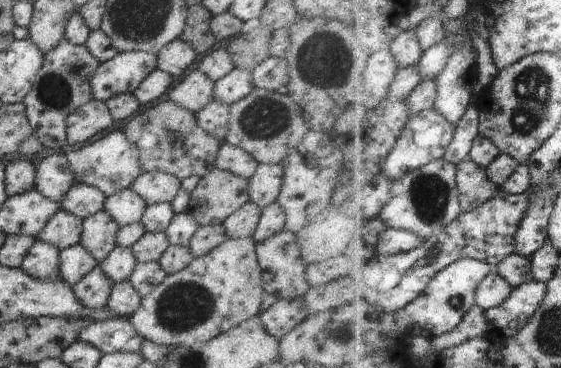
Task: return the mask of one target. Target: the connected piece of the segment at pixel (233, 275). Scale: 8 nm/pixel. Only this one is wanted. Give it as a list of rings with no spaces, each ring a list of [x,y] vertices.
[[[252,238],[231,239],[204,256],[195,259],[183,271],[167,275],[151,295],[141,299],[138,310],[128,317],[134,330],[144,339],[162,346],[190,348],[197,342],[208,342],[220,333],[228,332],[244,321],[258,317],[264,310],[263,275],[257,261],[256,243]]]

